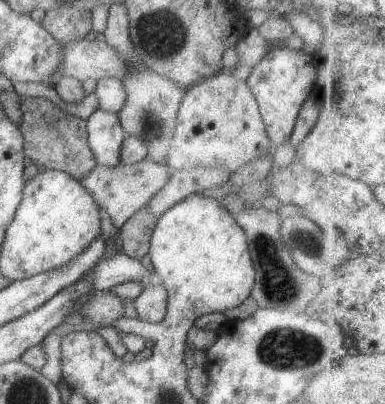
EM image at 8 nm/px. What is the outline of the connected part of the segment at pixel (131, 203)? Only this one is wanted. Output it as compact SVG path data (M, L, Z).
M144 158L140 162L126 166L116 164L112 167L97 164L88 172L88 176L84 176L79 182L86 192L90 192L96 206L108 214L114 228L119 229L132 214L147 205L150 198L168 182L172 173L166 163L155 163L151 159Z

